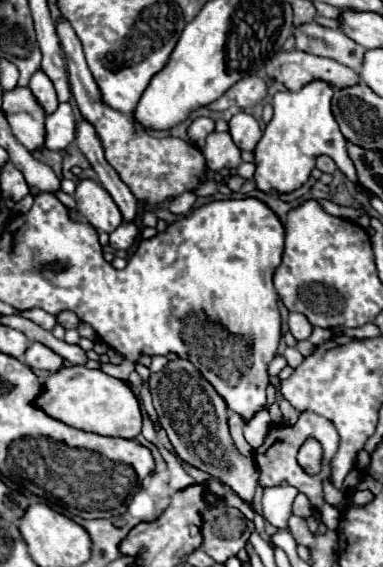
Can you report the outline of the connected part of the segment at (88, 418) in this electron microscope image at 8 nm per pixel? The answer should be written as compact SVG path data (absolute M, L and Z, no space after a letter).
M67 366L59 372L53 372L47 380L43 380L43 390L33 400L33 406L43 410L47 416L85 432L127 440L133 440L141 434L139 402L131 388L125 382L107 376L105 372L89 370L87 366Z

